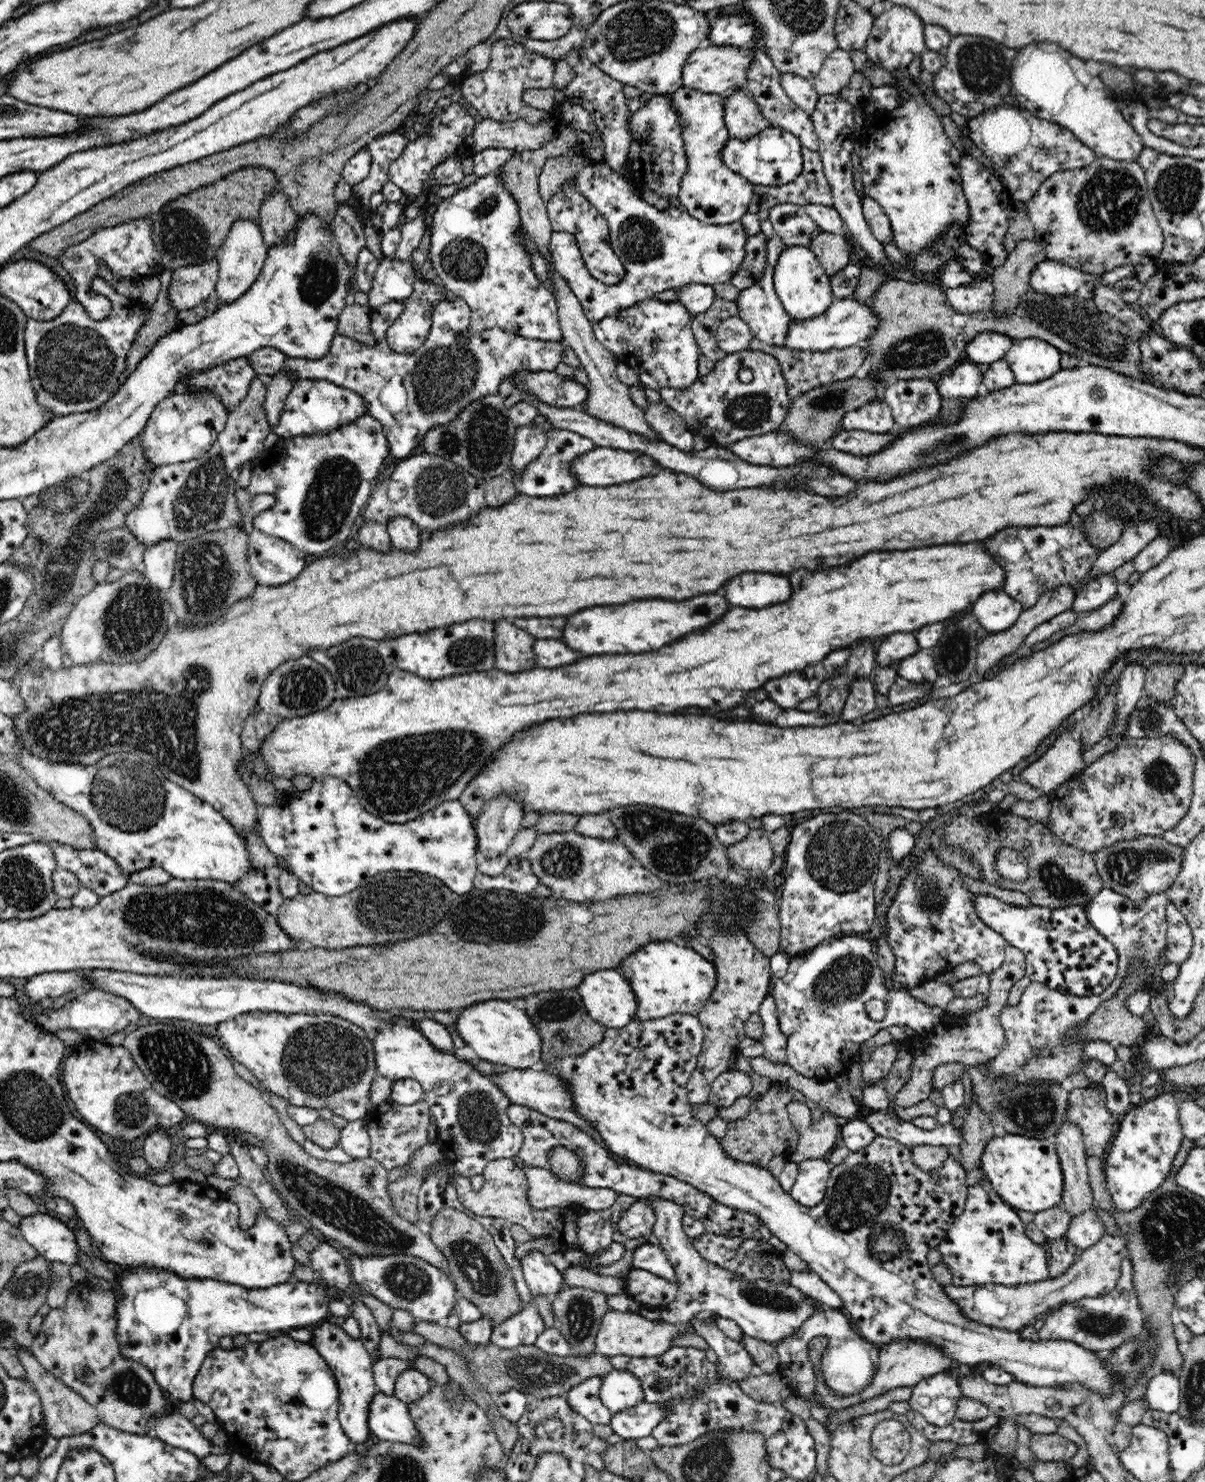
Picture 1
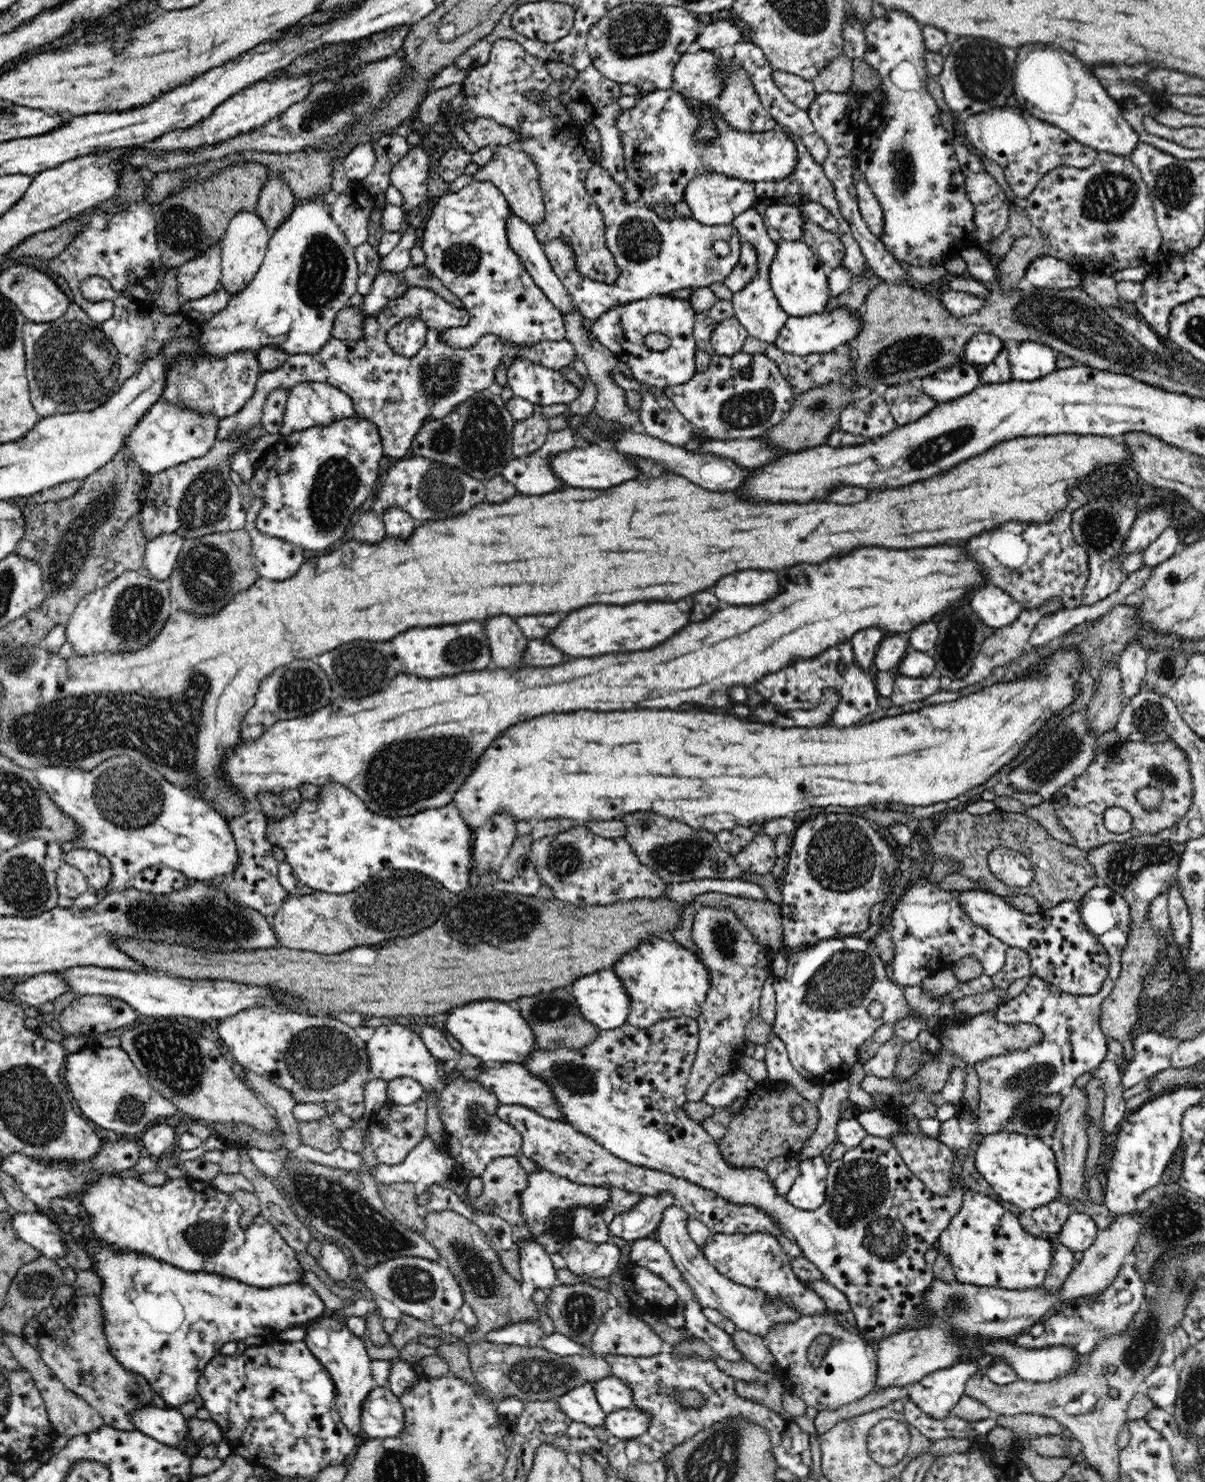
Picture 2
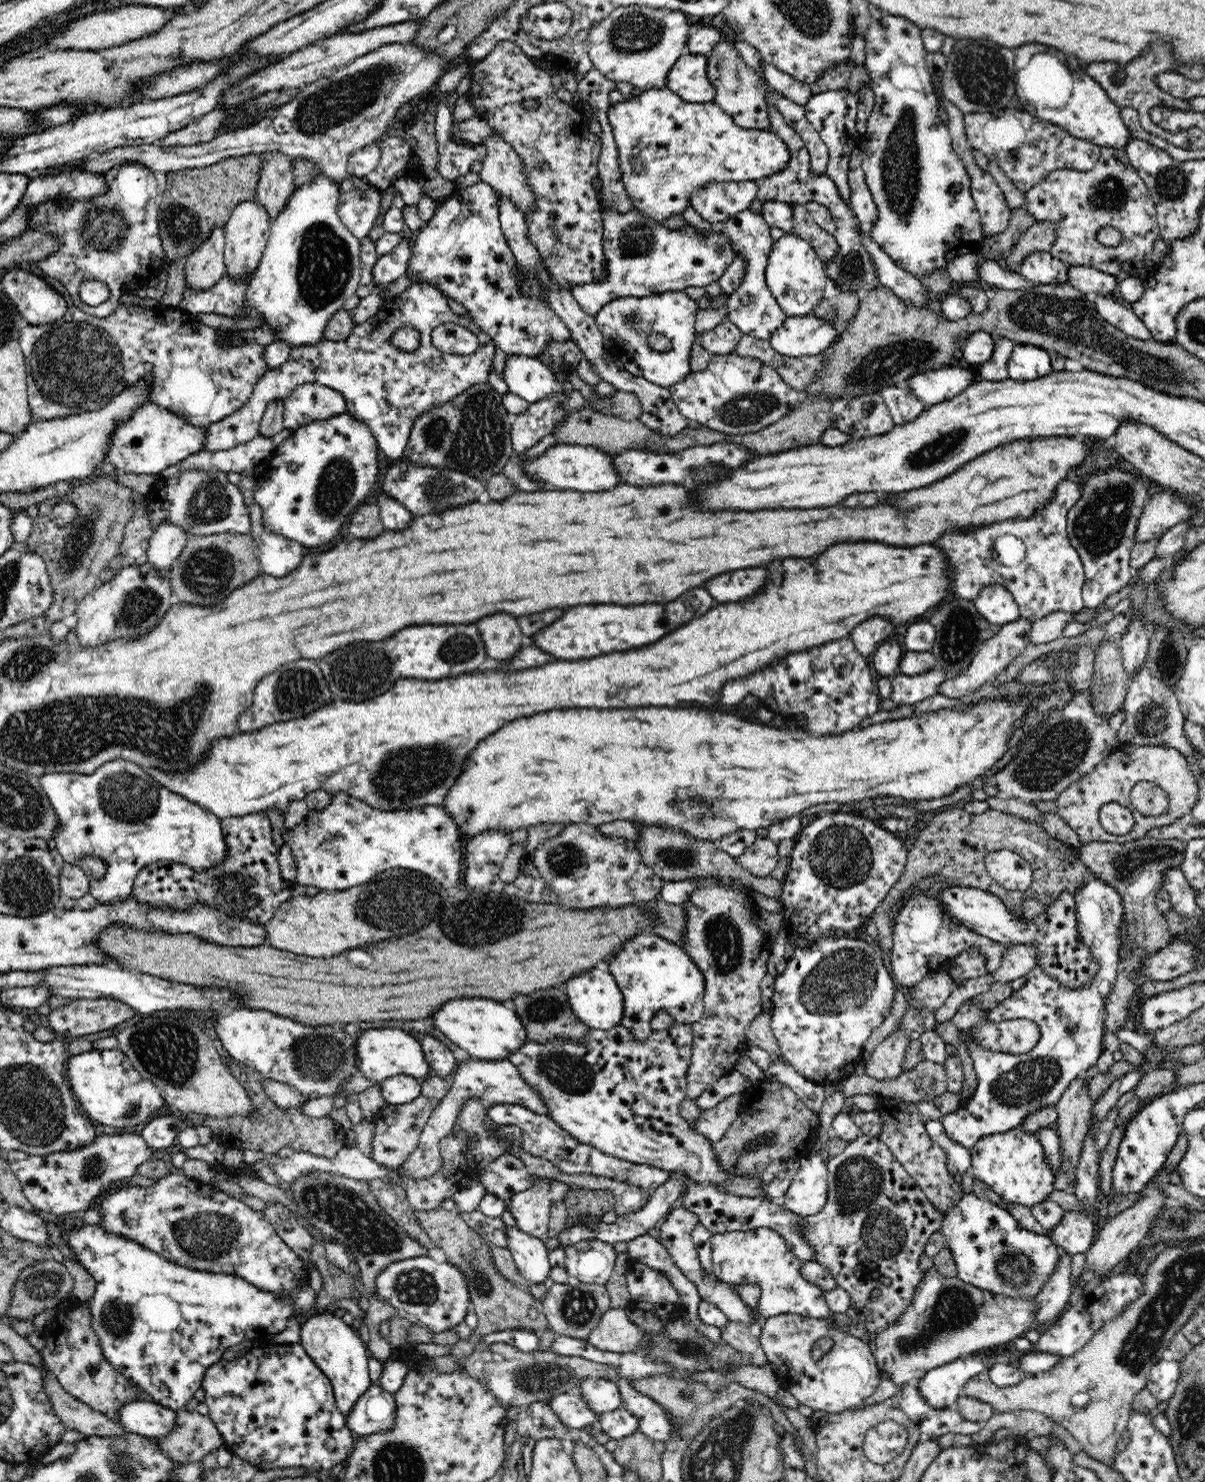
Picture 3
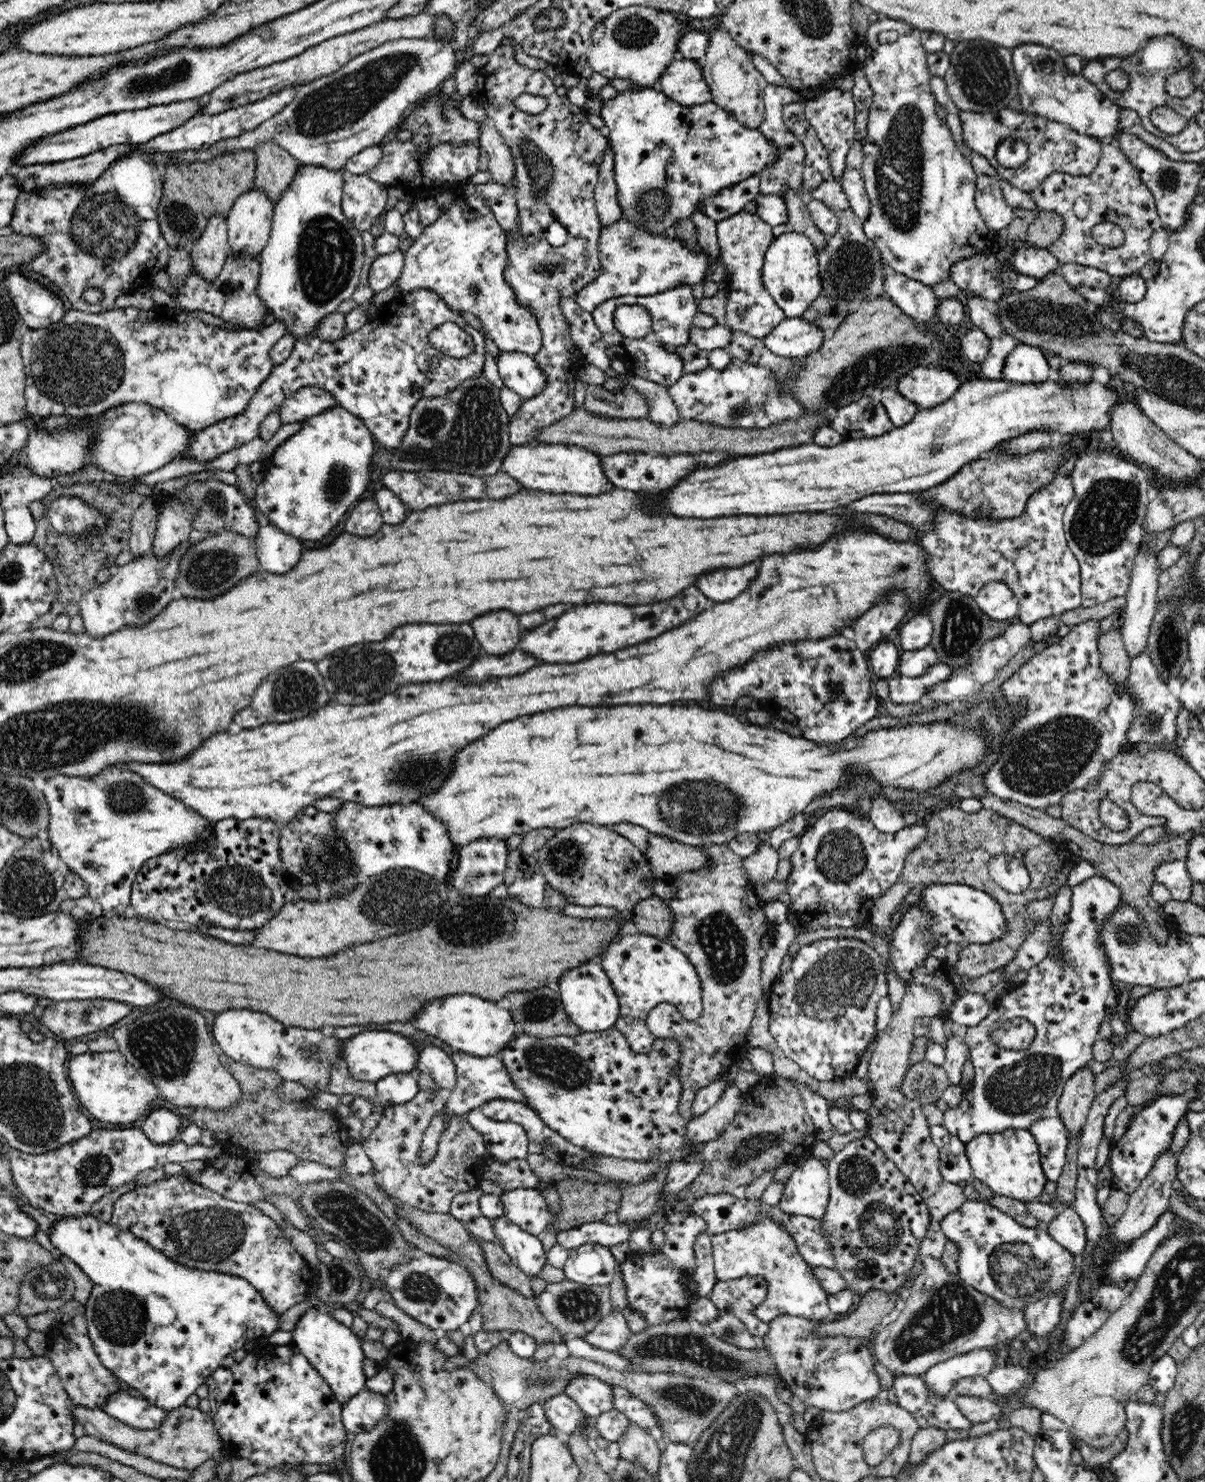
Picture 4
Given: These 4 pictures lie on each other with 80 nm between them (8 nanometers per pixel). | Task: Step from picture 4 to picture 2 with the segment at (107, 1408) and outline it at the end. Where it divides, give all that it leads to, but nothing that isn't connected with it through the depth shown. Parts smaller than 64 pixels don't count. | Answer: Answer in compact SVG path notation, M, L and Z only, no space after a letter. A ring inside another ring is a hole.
M148 1405L133 1410L131 1421L136 1431L170 1447L179 1449L190 1440L187 1420L179 1409Z

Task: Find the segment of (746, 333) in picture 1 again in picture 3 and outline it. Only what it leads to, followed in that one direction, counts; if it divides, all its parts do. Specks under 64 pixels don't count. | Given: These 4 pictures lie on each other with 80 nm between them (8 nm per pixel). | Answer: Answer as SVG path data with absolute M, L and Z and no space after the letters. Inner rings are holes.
M728 320L717 324L713 329L695 338L705 350L714 355L728 355L736 352L736 346L742 338L741 330Z

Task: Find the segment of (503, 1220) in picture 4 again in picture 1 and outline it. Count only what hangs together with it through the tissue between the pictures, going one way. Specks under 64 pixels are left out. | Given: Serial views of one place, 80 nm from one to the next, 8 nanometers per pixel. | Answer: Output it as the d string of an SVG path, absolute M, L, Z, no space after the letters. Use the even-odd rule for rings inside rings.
M530 1251L520 1261L527 1289L534 1297L542 1295L553 1298L560 1289L568 1287L561 1271L542 1252Z

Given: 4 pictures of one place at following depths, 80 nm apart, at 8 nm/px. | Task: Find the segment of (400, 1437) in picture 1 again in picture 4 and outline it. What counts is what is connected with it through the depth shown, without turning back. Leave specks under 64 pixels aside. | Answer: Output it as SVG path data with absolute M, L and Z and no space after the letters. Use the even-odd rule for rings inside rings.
M364 1389L341 1404L342 1422L348 1433L368 1432L386 1416L388 1409L384 1394Z

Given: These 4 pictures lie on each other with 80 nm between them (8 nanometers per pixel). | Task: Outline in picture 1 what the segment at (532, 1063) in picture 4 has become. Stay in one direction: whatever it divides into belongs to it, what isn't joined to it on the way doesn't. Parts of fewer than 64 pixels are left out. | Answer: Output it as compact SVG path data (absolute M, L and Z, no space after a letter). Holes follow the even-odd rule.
M671 1014L644 1022L634 1020L622 1028L607 1028L604 1038L586 1053L553 1060L545 1066L545 1071L558 1075L569 1086L575 1112L596 1129L605 1148L613 1154L627 1158L631 1164L643 1169L688 1182L715 1201L758 1217L770 1229L771 1238L778 1238L788 1245L840 1296L842 1311L866 1341L884 1345L900 1340L926 1340L944 1351L959 1368L970 1370L987 1364L1006 1370L1015 1382L1028 1386L1078 1384L1094 1393L1102 1393L1102 1397L1116 1392L1117 1386L1113 1384L1116 1375L1096 1352L1064 1340L1026 1341L1019 1332L968 1321L954 1300L944 1293L926 1258L928 1250L937 1248L952 1223L964 1212L969 1185L966 1170L957 1159L950 1155L942 1168L924 1172L911 1161L910 1145L877 1136L868 1146L851 1152L844 1162L831 1167L820 1204L810 1208L802 1206L781 1187L777 1177L767 1168L730 1158L721 1141L693 1115L685 1087L696 1068L703 1040L702 1023L691 1014Z

